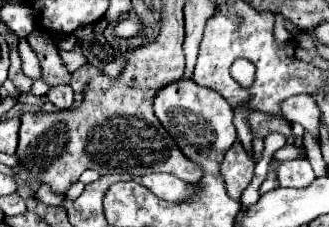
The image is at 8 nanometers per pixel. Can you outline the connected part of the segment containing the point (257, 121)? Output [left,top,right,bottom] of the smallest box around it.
[249,112,291,138]

